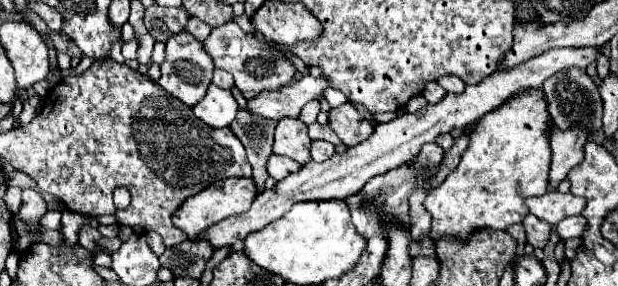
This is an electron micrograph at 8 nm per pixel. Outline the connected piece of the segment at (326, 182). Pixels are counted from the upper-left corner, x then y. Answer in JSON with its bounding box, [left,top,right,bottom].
[196,47,600,249]

